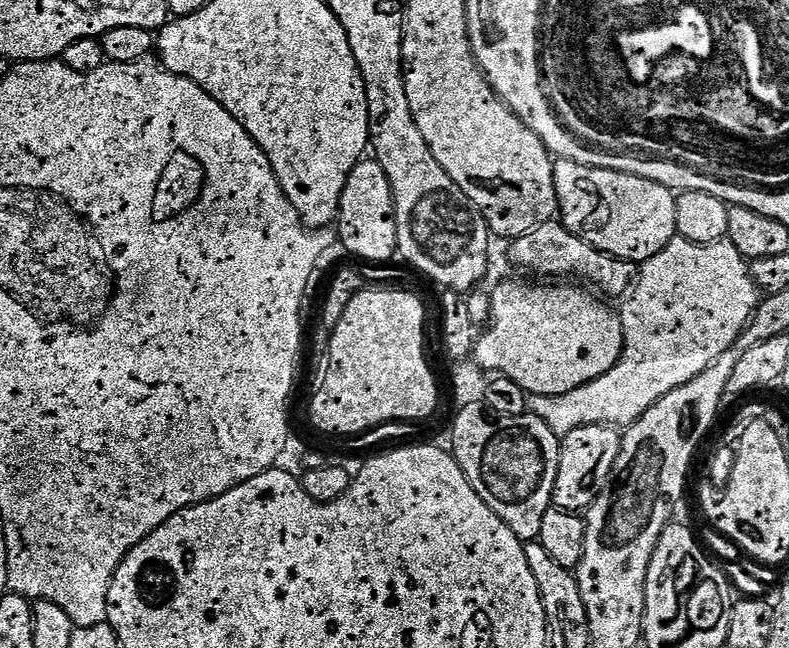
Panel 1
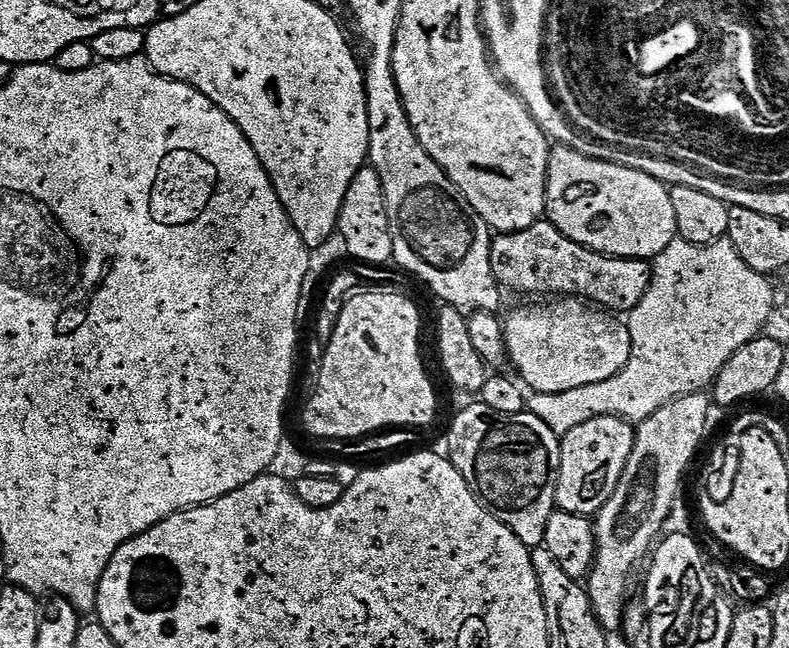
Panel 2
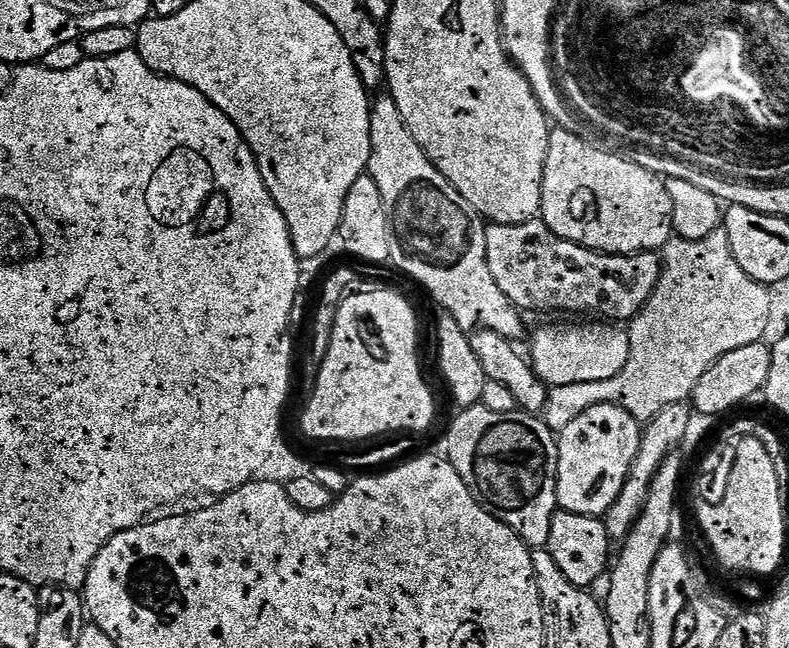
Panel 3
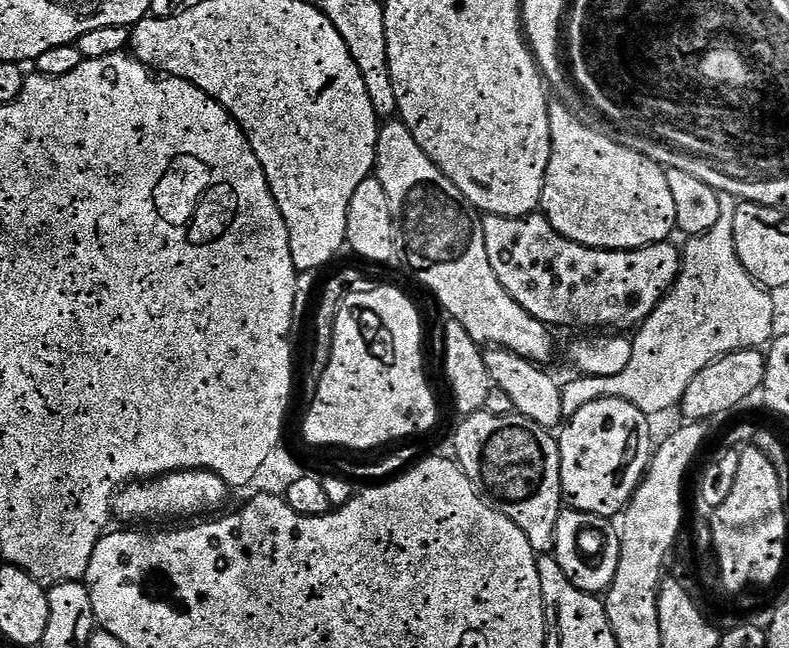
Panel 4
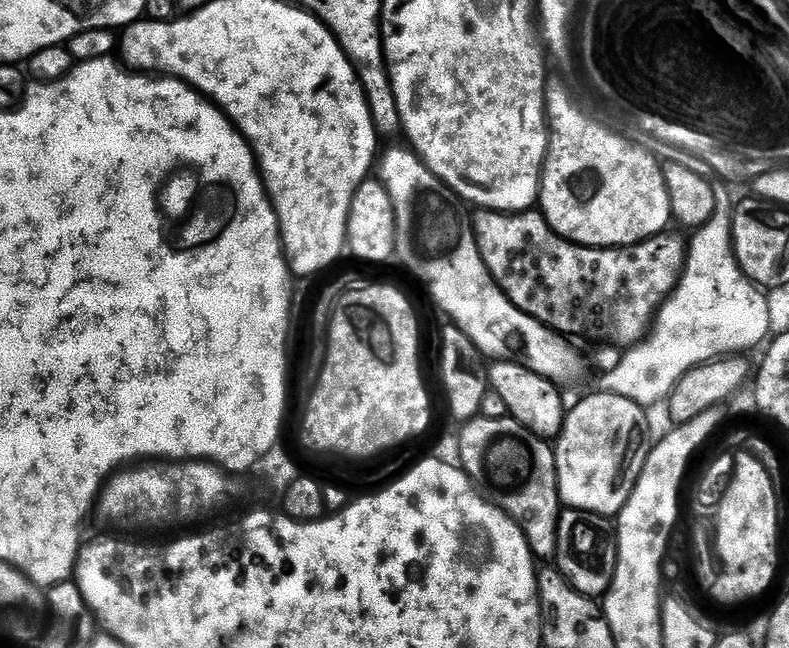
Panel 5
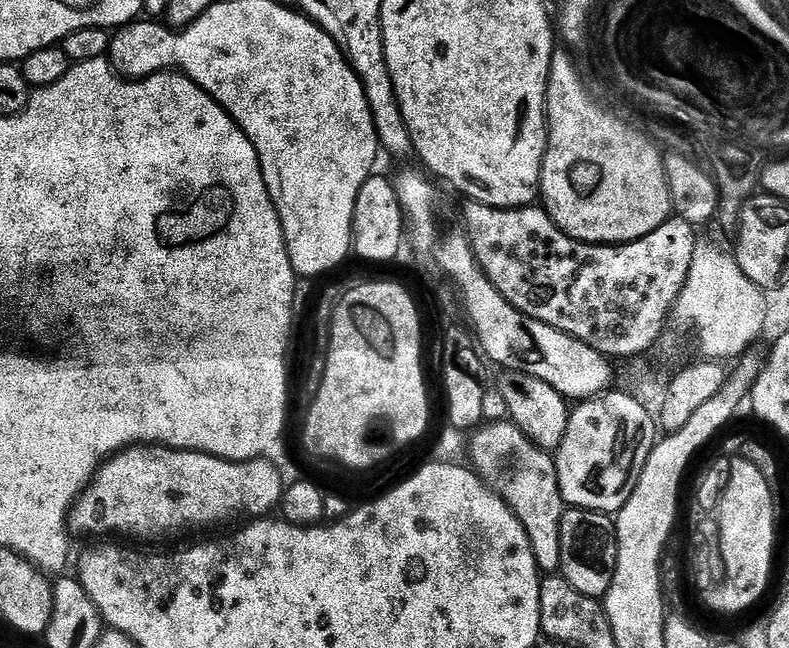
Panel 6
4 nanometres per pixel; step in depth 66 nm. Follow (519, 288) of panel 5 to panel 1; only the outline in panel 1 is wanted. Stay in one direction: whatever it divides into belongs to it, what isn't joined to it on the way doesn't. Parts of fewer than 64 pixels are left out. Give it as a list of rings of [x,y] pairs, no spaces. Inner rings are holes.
[[[559,219],[547,220],[545,224],[539,224],[533,232],[527,232],[524,236],[517,236],[511,241],[508,248],[508,256],[520,268],[525,268],[528,272],[533,272],[536,278],[556,278],[552,276],[577,276],[585,285],[591,286],[601,297],[620,296],[624,298],[631,293],[637,279],[638,268],[631,260],[623,260],[617,256],[607,256],[604,252],[599,252],[597,248],[591,248],[582,238],[578,238]]]

